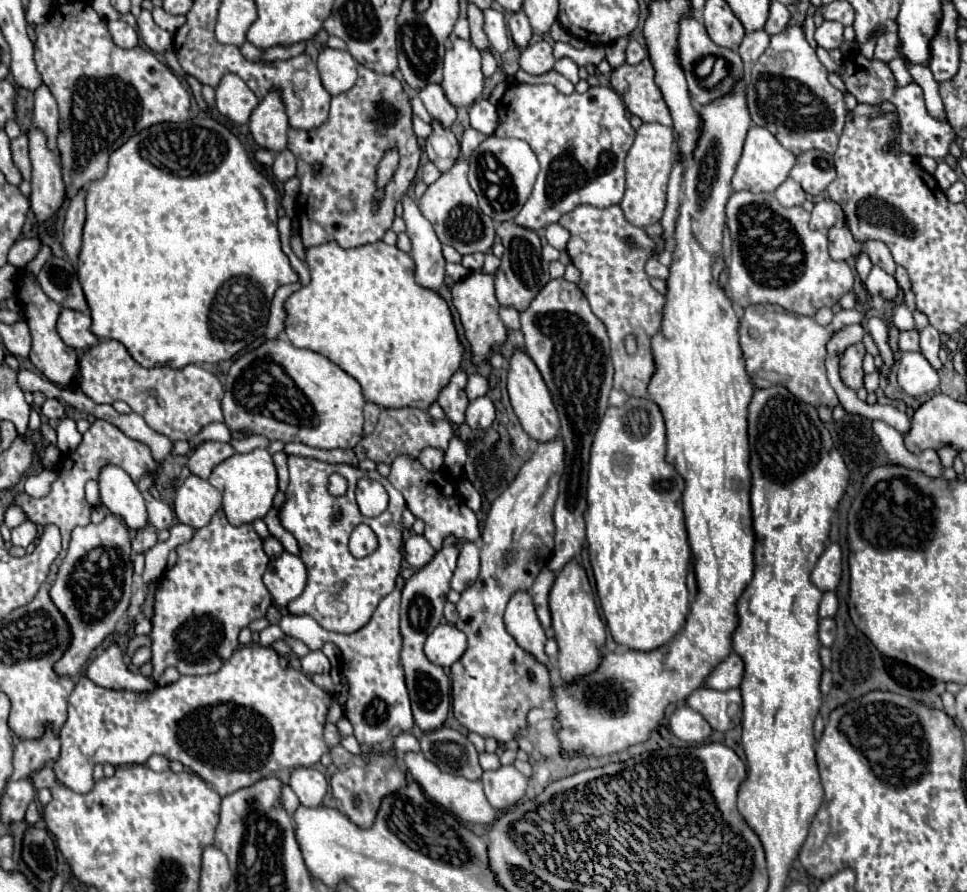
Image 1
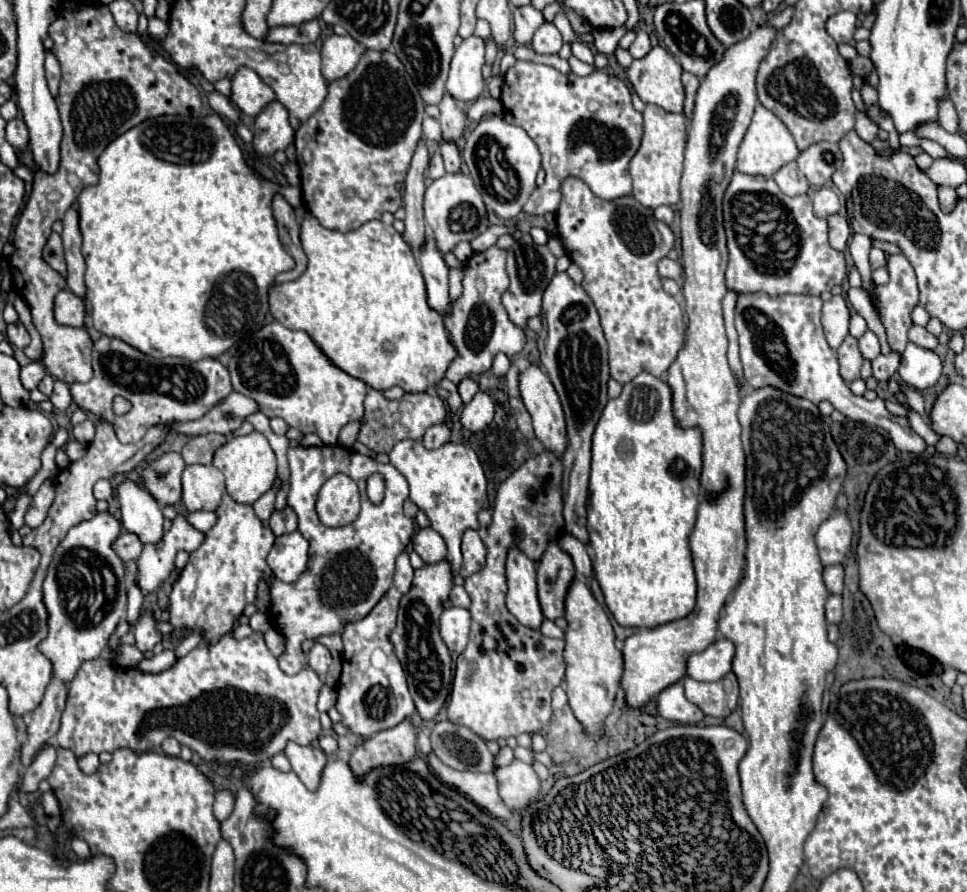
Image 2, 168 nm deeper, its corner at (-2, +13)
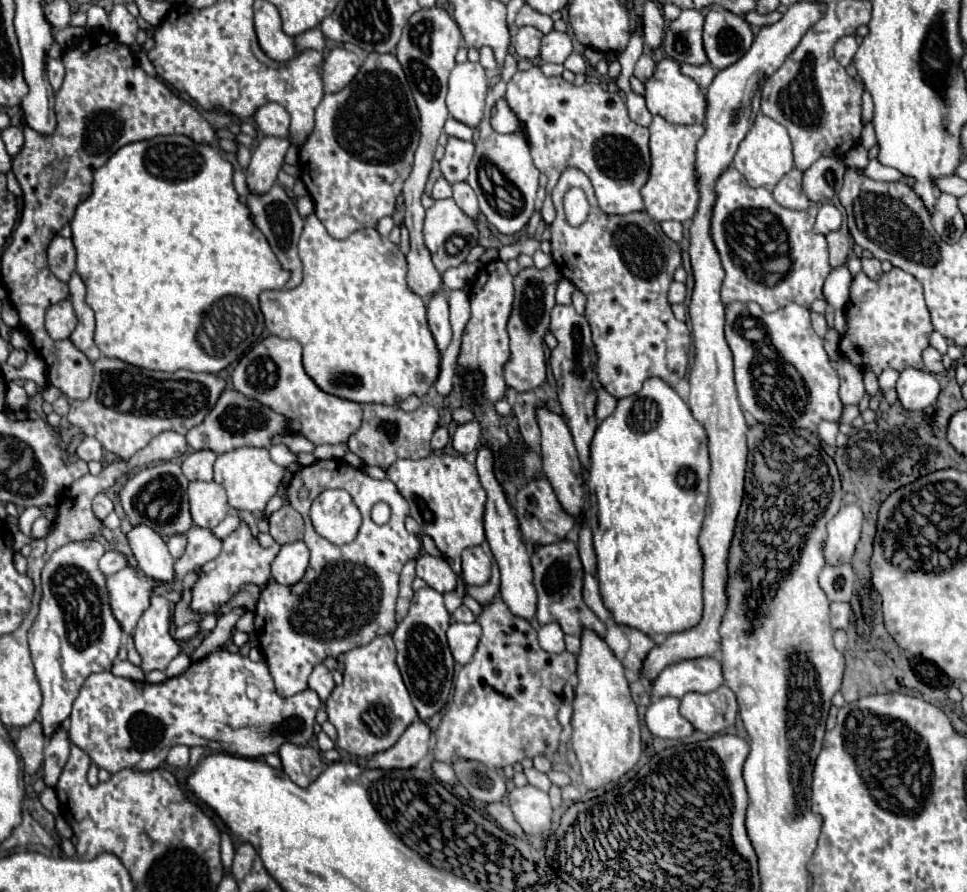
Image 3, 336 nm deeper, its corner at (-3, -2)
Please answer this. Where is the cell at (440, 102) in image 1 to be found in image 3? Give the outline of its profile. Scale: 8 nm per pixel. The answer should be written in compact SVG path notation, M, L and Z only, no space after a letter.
M452 136L448 138L444 158L440 160L440 170L450 184L466 180L472 154L474 154L474 144L472 142L452 138Z

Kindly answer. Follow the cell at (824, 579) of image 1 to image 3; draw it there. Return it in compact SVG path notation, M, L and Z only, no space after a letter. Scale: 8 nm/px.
M846 504L828 522L828 538L824 546L824 558L828 564L850 564L854 556L854 546L860 538L862 510L860 506Z

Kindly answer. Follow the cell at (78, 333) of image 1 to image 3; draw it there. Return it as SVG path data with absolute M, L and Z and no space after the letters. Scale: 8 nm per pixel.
M62 300L48 308L46 312L46 330L54 340L64 340L76 328L76 316L70 300Z

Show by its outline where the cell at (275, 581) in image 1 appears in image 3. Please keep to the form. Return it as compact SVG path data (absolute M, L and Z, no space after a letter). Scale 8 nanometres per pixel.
M302 540L284 544L272 562L272 578L278 584L294 586L302 580L308 566L308 548Z

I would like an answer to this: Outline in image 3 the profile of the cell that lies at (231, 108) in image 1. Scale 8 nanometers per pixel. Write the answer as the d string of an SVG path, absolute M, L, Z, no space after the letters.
M268 102L264 106L260 106L254 112L254 122L258 132L262 132L264 136L286 136L288 138L288 124L290 124L290 116L288 112L276 104L276 102Z

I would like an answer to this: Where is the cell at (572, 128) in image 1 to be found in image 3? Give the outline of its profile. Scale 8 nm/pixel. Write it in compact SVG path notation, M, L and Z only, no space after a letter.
M532 66L526 72L518 70L508 82L506 102L510 104L518 122L522 124L522 130L524 130L524 136L528 140L530 154L532 154L536 168L548 176L546 200L542 206L542 220L546 224L552 224L552 220L554 220L554 206L552 206L550 192L566 168L578 168L590 178L590 182L596 190L598 206L606 214L630 214L630 212L644 208L640 188L648 180L648 170L650 170L648 128L638 126L636 122L630 120L626 104L620 98L620 94L616 94L616 92L610 94L608 90L604 90L592 82L586 82L582 86L574 86L572 82L566 82L562 76L548 78L542 74L542 70L538 66Z

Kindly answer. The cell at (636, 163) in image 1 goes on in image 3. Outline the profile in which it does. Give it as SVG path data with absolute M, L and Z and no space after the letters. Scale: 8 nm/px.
M654 116L650 130L650 176L648 182L642 186L642 200L644 212L656 220L678 220L686 222L694 216L698 206L698 192L696 192L696 176L694 176L694 152L696 142L704 134L704 126L674 126L666 122L662 116Z

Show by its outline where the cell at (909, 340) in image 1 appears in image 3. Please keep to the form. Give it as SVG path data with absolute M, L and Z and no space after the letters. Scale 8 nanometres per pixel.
M926 348L924 354L922 354L922 360L924 360L924 368L932 374L938 374L938 372L944 372L944 364L942 364L942 356L938 350L934 348Z

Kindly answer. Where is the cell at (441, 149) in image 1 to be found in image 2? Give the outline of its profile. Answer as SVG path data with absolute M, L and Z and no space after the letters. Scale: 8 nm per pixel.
M441 141L441 155L443 155L443 161L445 161L445 171L447 173L459 173L461 155L459 155L457 145L455 143Z

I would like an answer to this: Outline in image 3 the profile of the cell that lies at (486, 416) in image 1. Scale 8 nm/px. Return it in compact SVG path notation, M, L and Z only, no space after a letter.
M476 420L472 422L466 422L466 424L460 424L454 428L454 434L452 434L452 446L456 452L460 454L468 454L468 452L474 452L478 448L478 442L480 442L480 436L482 436L482 428Z

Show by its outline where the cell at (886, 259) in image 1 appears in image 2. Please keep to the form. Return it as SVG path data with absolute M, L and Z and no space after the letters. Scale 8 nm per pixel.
M891 255L889 257L889 283L885 285L873 285L873 301L875 301L875 311L879 313L879 319L887 331L887 341L893 351L903 353L905 345L909 343L907 331L913 325L911 321L911 311L919 303L919 289L917 289L917 277L911 267L911 263L903 255Z

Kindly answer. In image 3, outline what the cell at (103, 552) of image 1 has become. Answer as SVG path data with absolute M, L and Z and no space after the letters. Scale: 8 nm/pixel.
M98 540L70 542L58 548L42 570L42 602L28 632L28 642L44 696L40 708L44 736L52 736L66 722L84 680L94 672L110 670L120 648L124 632L110 612L106 576L98 568L104 552L106 548Z

